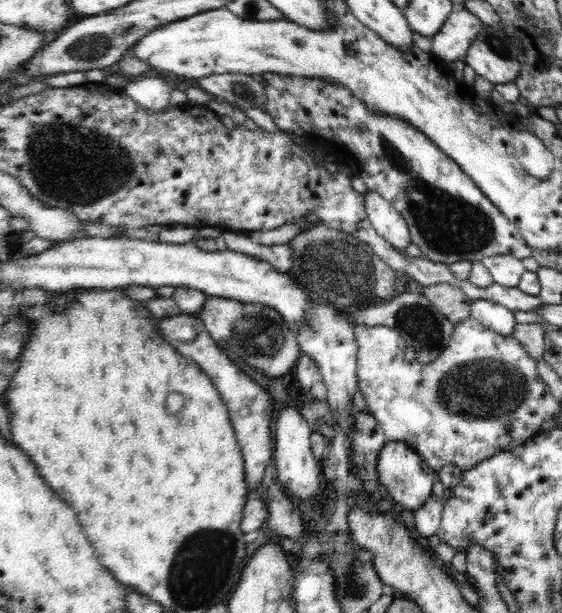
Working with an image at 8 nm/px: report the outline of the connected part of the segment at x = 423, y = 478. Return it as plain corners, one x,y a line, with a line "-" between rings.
390,441
383,445
378,457
378,478
386,493
392,495
396,504
408,511
421,509
433,497
432,485
437,473
428,467
425,461
403,441

